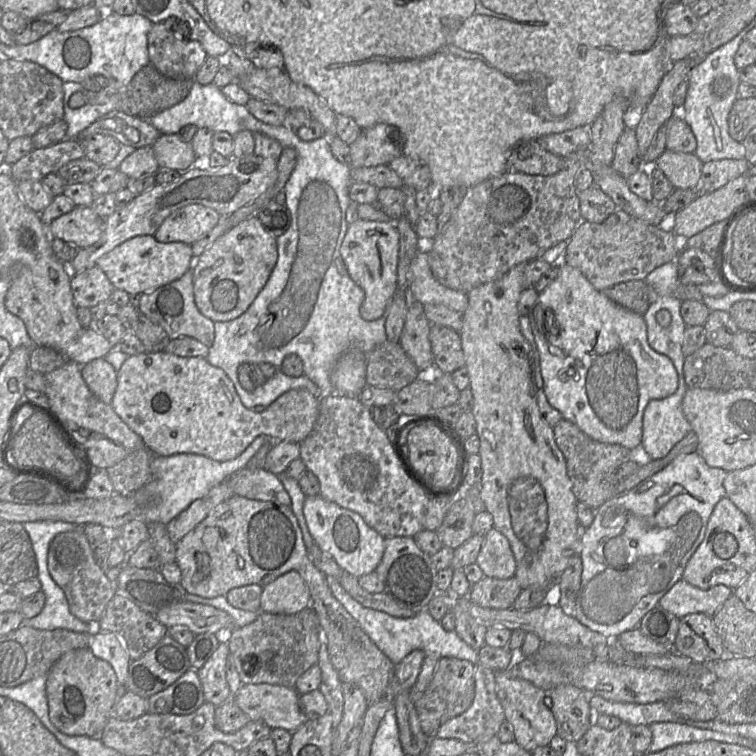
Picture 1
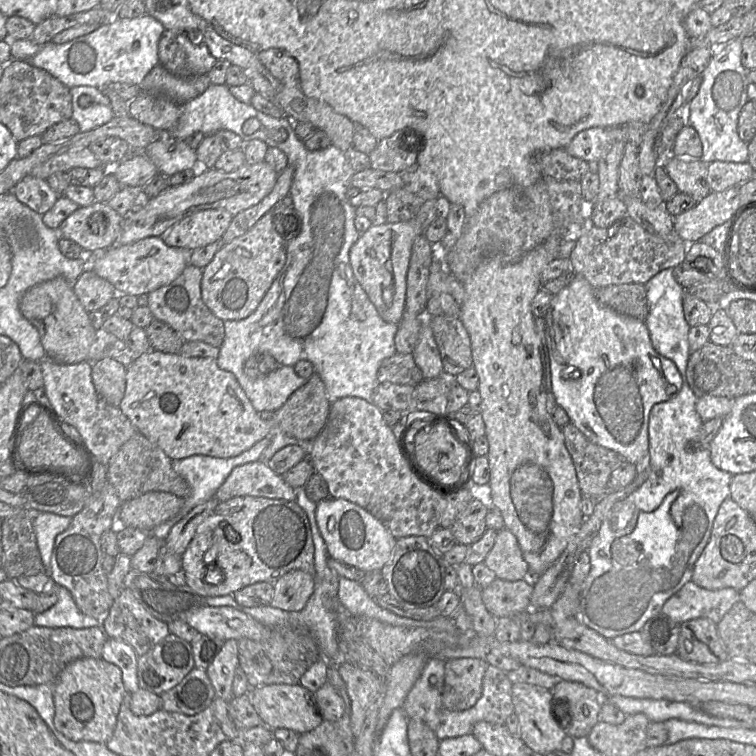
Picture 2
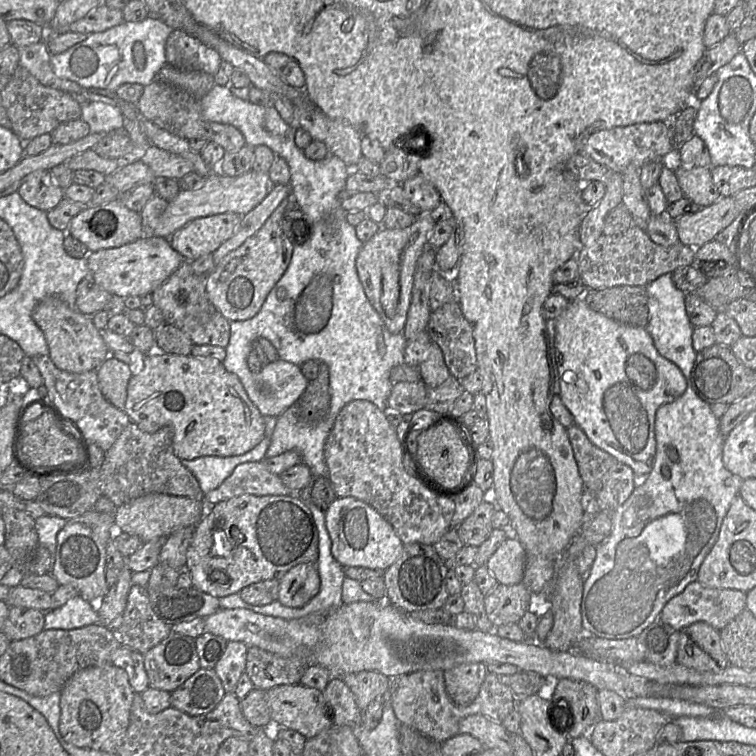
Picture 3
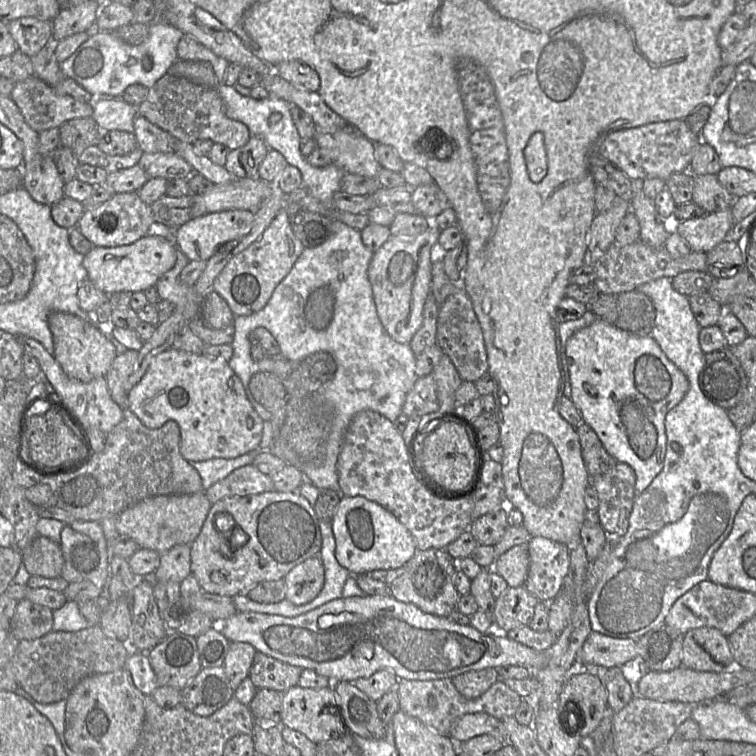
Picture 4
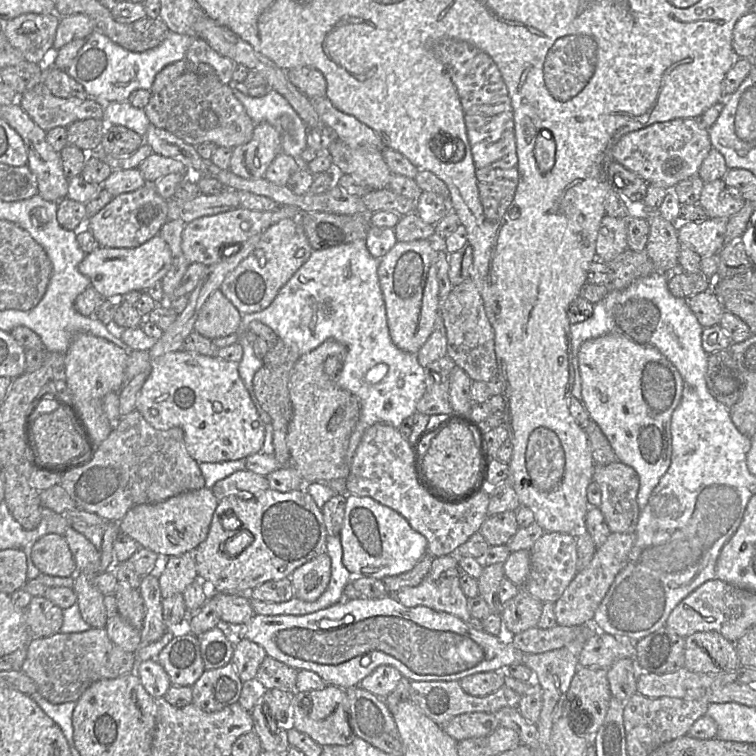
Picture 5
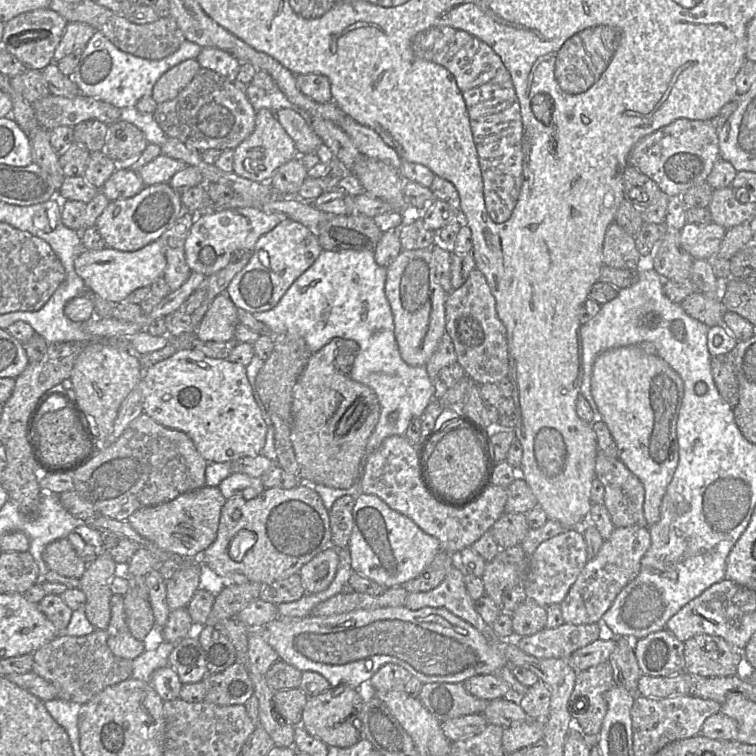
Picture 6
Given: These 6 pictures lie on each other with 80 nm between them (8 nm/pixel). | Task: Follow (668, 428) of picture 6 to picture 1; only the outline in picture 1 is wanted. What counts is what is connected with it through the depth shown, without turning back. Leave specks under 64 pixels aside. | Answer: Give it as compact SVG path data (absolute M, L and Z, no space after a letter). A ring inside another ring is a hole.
M564 262L557 265L557 275L555 279L538 294L538 300L532 311L528 314L531 320L531 329L534 335L535 344L539 354L540 371L543 379L543 390L549 404L557 409L563 419L567 419L576 424L586 435L592 439L609 444L619 444L630 450L635 449L642 442L643 413L648 402L653 399L663 399L672 395L678 387L678 373L673 362L664 354L656 352L650 347L647 340L647 325L643 315L623 308L609 299L601 291L592 286L588 279L577 268L574 268ZM538 305L546 307L550 312L550 319L555 323L555 334L543 334L543 317L540 312L539 322L532 320L532 313Z

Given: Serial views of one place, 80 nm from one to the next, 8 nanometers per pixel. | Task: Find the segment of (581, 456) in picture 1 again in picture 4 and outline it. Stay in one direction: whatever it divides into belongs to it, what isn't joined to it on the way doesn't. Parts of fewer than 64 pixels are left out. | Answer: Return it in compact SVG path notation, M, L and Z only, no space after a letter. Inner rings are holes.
M586 423L575 428L580 440L583 461L590 478L611 470L618 461L607 452L595 431Z

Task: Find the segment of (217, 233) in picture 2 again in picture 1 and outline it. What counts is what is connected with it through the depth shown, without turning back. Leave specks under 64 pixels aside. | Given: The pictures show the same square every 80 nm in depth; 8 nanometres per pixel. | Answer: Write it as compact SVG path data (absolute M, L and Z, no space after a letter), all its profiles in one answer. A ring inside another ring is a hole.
M190 204L170 214L155 232L154 237L162 243L183 242L192 245L206 237L217 225L220 217L209 207Z

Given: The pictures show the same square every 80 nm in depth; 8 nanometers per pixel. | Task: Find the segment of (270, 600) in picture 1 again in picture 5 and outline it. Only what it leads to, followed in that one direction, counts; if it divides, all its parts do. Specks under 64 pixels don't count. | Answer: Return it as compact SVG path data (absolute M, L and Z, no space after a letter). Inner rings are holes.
M326 552L297 568L289 577L295 598L317 600L327 589L331 577L331 559Z

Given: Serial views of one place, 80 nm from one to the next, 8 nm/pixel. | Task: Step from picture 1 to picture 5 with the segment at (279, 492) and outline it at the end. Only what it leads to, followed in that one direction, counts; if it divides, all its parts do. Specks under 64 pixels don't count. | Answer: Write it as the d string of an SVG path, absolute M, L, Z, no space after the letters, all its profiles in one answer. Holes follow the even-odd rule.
M243 469L217 481L211 490L218 500L229 495L250 499L268 488L269 483L266 476L256 474L248 469Z

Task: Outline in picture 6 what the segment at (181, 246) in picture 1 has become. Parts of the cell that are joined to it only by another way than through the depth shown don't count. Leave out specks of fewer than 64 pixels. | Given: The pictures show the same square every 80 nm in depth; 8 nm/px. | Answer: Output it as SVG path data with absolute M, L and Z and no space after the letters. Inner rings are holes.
M159 238L136 251L121 251L109 247L104 247L100 250L82 249L77 255L74 264L75 271L84 280L86 288L106 301L120 303L126 301L134 290L150 287L157 278L164 276L167 260L164 247Z

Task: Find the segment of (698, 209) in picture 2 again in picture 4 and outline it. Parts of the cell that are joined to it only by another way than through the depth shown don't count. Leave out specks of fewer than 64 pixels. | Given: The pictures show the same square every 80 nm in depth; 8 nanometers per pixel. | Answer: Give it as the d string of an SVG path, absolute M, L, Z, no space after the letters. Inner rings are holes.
M731 209L706 213L702 217L674 221L675 230L692 251L707 253L729 237L734 225Z

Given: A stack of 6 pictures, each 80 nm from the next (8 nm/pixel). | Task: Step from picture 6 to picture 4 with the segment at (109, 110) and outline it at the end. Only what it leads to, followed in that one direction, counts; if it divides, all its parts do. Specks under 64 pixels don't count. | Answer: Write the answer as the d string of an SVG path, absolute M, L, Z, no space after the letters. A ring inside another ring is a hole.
M36 75L22 81L16 81L10 98L20 109L26 123L38 133L52 128L59 128L62 124L72 119L89 118L93 115L93 103L85 103L71 96L61 95Z

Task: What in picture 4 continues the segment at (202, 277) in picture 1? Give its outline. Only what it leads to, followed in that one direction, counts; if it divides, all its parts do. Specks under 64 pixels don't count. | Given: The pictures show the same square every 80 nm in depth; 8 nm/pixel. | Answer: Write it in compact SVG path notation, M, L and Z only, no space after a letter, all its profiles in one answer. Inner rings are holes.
M282 207L262 235L247 249L235 255L216 277L212 289L225 299L235 316L246 316L264 308L273 291L291 271L294 263L304 250L303 244L293 234L288 213Z

